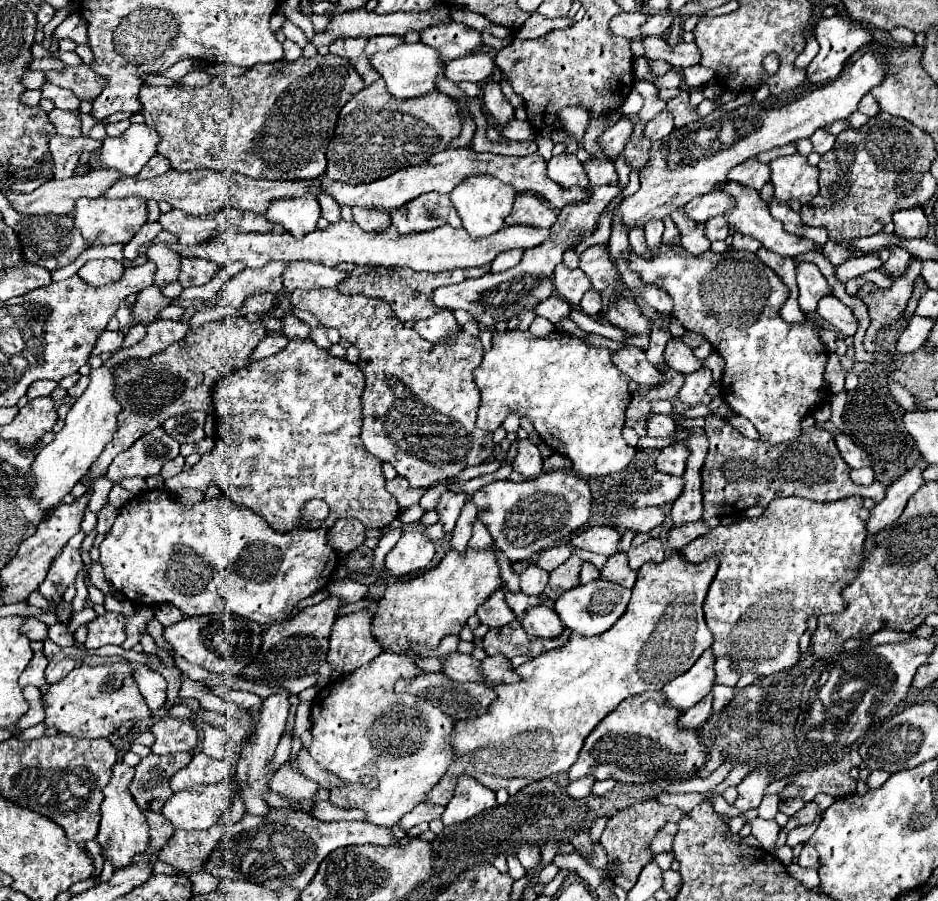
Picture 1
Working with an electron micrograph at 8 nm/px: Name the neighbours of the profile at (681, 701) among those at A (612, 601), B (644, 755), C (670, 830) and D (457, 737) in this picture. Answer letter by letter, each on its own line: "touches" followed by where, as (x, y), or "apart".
A: apart
B: touches (669, 705)
C: apart
D: touches (687, 669)

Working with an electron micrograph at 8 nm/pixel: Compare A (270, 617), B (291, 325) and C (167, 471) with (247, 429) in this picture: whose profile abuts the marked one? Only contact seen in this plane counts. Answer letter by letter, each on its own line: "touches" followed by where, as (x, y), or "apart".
A: touches (260, 516)
B: touches (299, 338)
C: touches (174, 476)

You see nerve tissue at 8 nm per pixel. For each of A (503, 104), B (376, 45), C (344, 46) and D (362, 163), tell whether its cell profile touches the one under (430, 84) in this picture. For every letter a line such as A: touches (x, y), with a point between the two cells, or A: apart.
A: apart
B: touches (387, 51)
C: touches (374, 67)
D: touches (403, 99)

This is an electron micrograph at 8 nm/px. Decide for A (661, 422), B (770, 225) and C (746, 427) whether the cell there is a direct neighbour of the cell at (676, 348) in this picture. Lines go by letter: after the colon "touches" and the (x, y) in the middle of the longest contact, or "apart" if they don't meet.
A: apart
B: apart
C: apart

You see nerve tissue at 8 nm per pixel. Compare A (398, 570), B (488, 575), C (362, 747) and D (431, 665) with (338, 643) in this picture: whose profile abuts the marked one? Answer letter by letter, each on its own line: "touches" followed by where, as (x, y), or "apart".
A: apart
B: touches (372, 632)
C: touches (361, 665)
D: apart

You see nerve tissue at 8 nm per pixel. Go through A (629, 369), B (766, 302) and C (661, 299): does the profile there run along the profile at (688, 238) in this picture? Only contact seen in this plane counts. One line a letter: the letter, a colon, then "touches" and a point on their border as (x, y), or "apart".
A: apart
B: touches (691, 253)
C: apart

